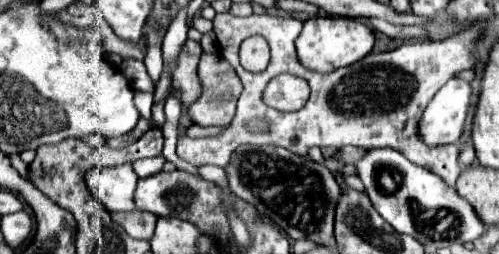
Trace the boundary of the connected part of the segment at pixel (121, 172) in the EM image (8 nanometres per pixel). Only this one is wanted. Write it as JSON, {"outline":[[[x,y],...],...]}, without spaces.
{"outline":[[[124,163],[120,167],[96,167],[86,175],[88,189],[92,191],[94,197],[98,197],[104,203],[104,207],[110,213],[132,213],[132,211],[136,211],[136,205],[134,205],[136,181],[138,181],[138,177],[136,177],[130,163]]]}

